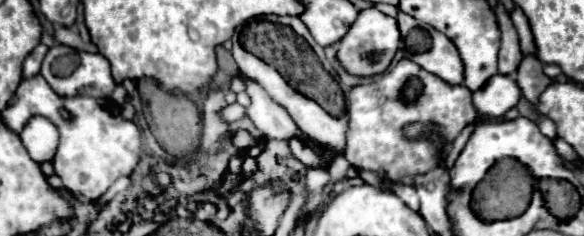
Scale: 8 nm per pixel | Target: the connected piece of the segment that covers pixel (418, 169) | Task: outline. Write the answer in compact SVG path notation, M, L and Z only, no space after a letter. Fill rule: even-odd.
M400 59L386 73L378 75L372 83L362 83L350 89L346 97L346 115L348 115L348 131L346 131L346 149L344 157L356 169L376 171L382 179L394 183L414 183L414 175L430 171L430 167L438 165L438 151L432 145L432 139L406 139L402 135L402 127L410 121L432 121L438 125L440 135L450 145L462 127L474 119L474 105L470 103L470 89L464 85L448 85L442 83L436 75L422 71L414 61ZM410 79L418 79L422 83L420 93L414 99L406 99L404 87Z

